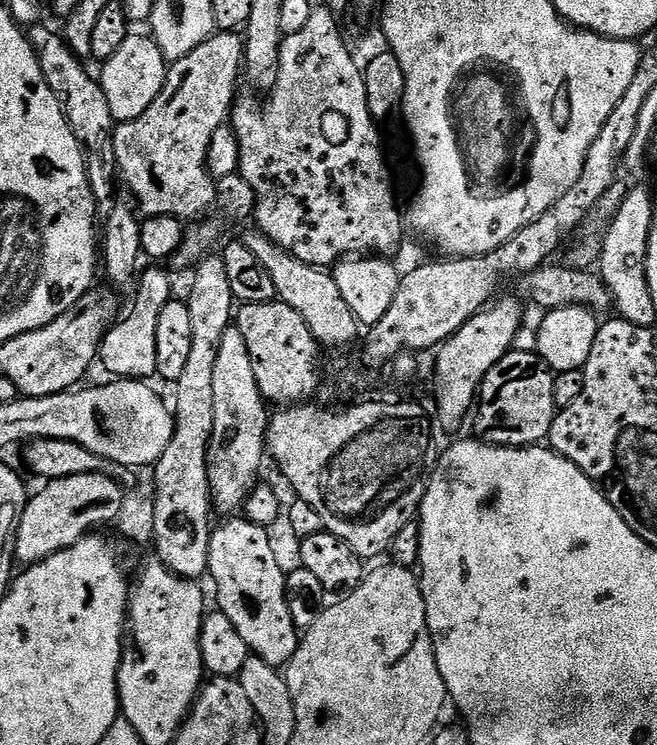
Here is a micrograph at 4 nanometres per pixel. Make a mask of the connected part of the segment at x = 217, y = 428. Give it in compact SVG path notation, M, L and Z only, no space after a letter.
M231 327L222 336L214 362L214 430L208 448L208 477L210 478L213 509L217 515L239 513L249 494L259 483L258 474L266 460L267 431L270 414L267 403L258 390L254 366L246 340L238 327Z

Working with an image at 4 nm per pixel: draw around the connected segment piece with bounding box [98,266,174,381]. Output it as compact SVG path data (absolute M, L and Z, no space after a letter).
M152 266L156 268L147 268L139 275L137 281L137 289L133 295L134 304L127 314L119 319L116 324L120 327L120 332L115 332L110 328L107 335L104 336L103 342L100 344L99 361L105 370L110 372L110 376L115 379L127 380L143 380L147 381L156 376L157 370L157 347L155 345L155 335L158 330L159 315L162 314L164 306L168 305L170 300L173 299L174 292L172 292L172 282L169 276L160 268L160 266Z

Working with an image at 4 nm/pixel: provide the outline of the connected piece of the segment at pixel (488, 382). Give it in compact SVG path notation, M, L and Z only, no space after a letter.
M513 350L506 353L498 362L498 366L494 366L490 370L490 374L486 374L486 378L480 384L479 407L474 412L474 420L476 416L475 435L484 443L496 444L499 448L531 448L547 441L558 411L554 402L556 377L557 373L553 372L548 363L535 351L519 352L519 350Z

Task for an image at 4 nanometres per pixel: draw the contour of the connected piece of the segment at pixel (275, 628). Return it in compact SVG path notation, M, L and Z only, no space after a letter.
M228 518L223 522L225 524L217 523L212 529L208 563L208 576L216 587L219 611L234 622L234 630L242 634L251 655L283 669L292 661L300 644L298 629L290 618L286 602L286 568L276 557L276 548L265 525L254 524L247 518Z

